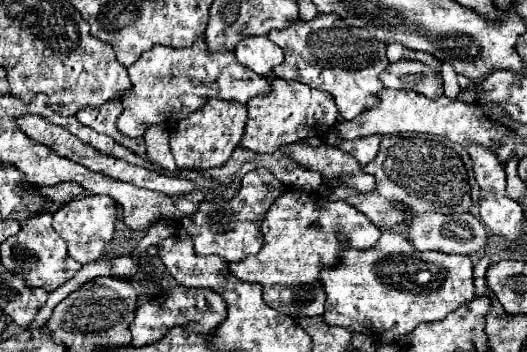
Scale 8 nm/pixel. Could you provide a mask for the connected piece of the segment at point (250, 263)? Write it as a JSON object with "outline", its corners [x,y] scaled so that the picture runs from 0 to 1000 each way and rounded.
{"outline":[[[577,540],[539,545],[501,608],[493,659],[501,676],[497,710],[486,727],[471,727],[448,750],[440,744],[436,778],[459,801],[493,807],[501,858],[554,903],[611,898],[619,830],[603,801],[603,778],[611,761],[638,756],[645,739],[649,699],[641,688],[641,665],[649,665],[660,693],[683,710],[713,699],[725,665],[664,580],[649,568],[615,568],[607,551],[588,551]]]}

